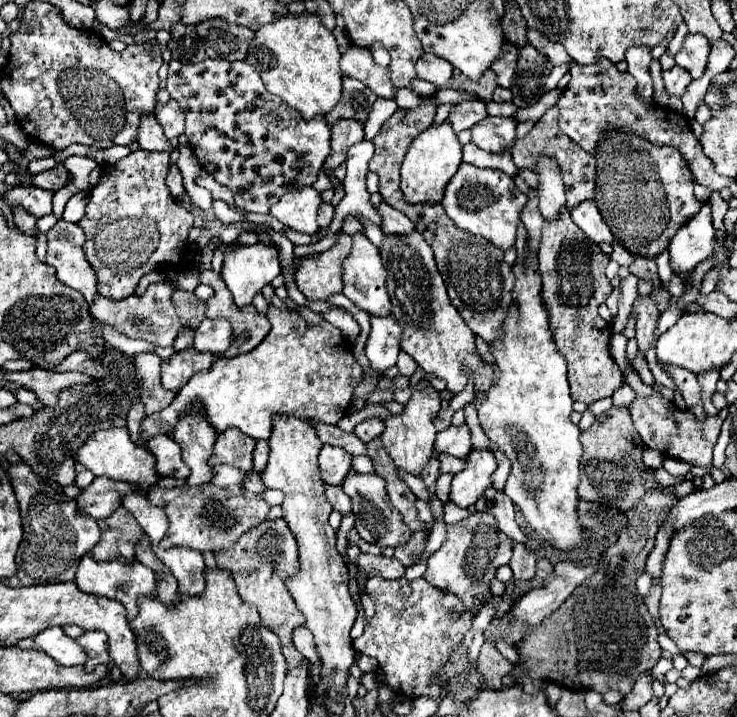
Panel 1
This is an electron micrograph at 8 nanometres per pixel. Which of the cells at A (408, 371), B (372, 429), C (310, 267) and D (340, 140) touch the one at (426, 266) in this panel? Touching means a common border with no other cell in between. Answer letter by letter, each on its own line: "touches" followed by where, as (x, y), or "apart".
A: touches (410, 357)
B: apart
C: apart
D: apart

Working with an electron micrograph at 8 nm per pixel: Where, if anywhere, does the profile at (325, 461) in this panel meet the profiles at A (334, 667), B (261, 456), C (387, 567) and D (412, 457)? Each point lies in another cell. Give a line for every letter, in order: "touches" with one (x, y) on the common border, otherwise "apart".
A: touches (319, 467)
B: apart
C: apart
D: apart

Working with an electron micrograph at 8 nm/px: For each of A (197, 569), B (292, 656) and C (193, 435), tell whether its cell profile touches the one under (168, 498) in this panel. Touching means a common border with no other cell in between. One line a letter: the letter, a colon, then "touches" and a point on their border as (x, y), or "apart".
A: touches (182, 546)
B: touches (240, 536)
C: touches (199, 484)

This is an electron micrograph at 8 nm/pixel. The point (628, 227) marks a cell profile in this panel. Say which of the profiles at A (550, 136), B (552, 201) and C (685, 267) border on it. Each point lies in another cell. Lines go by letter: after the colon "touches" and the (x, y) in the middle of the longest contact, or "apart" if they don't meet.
A: touches (595, 177)
B: apart
C: touches (684, 226)

